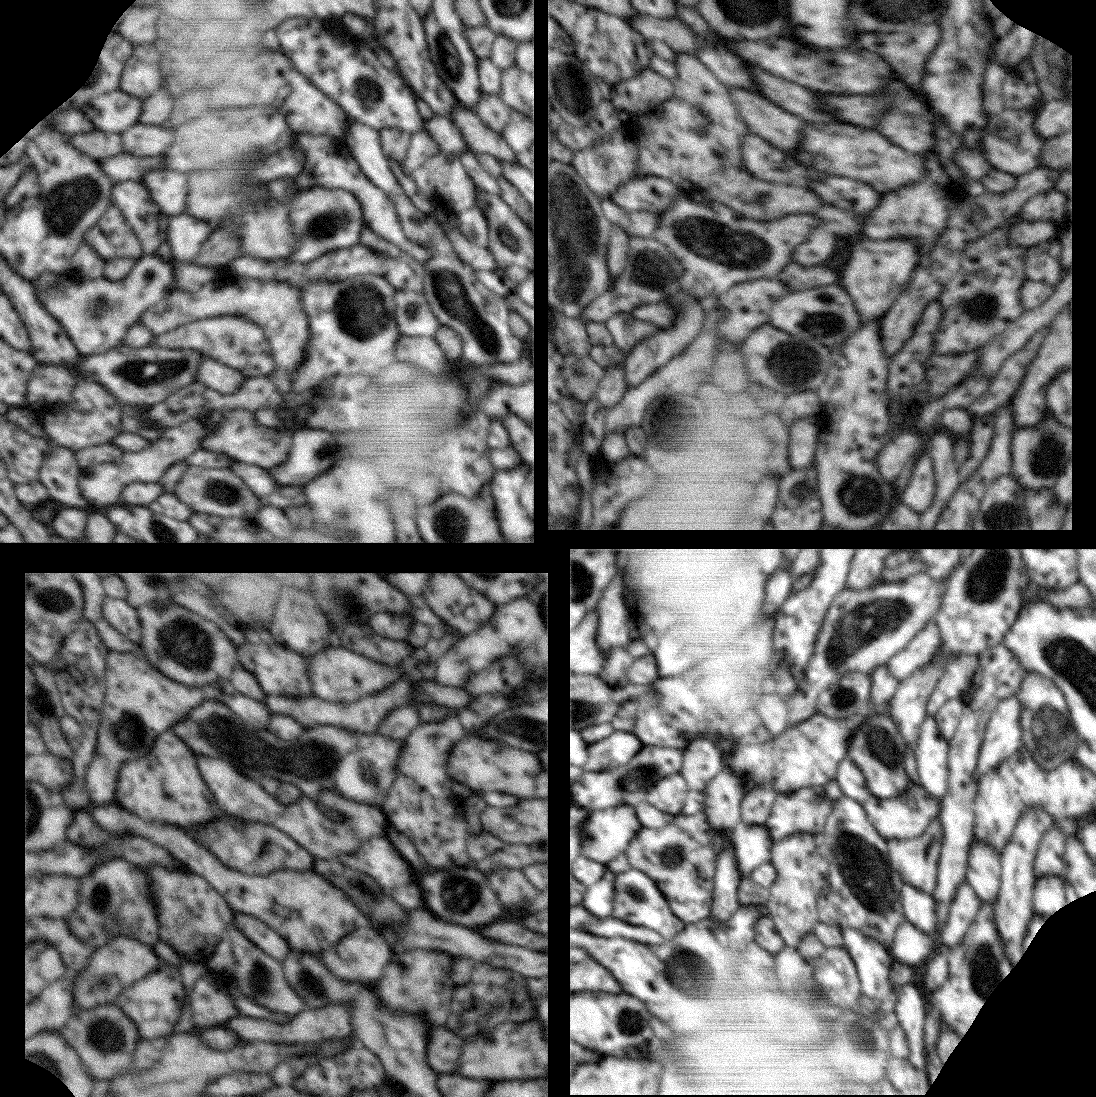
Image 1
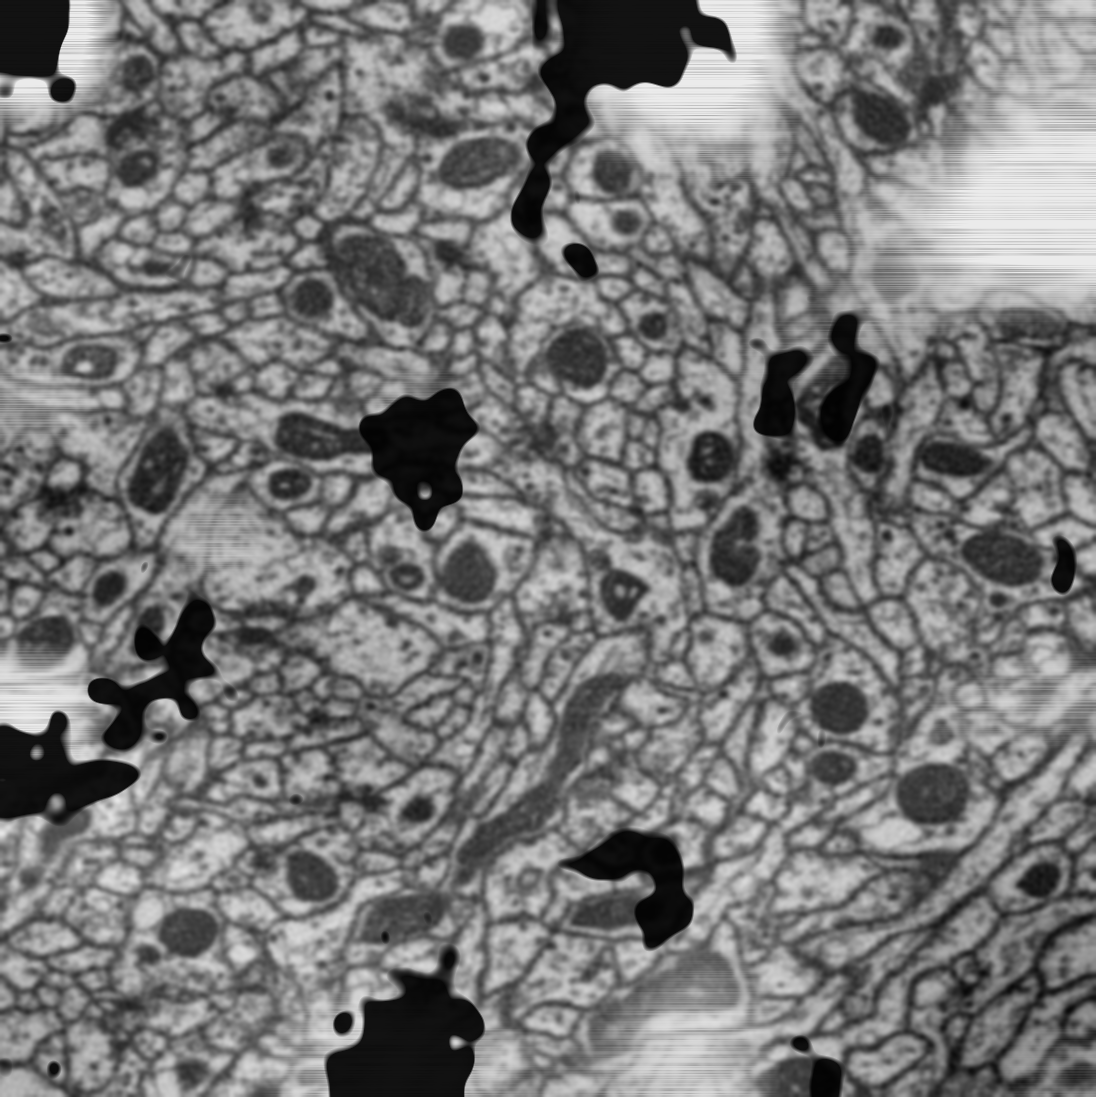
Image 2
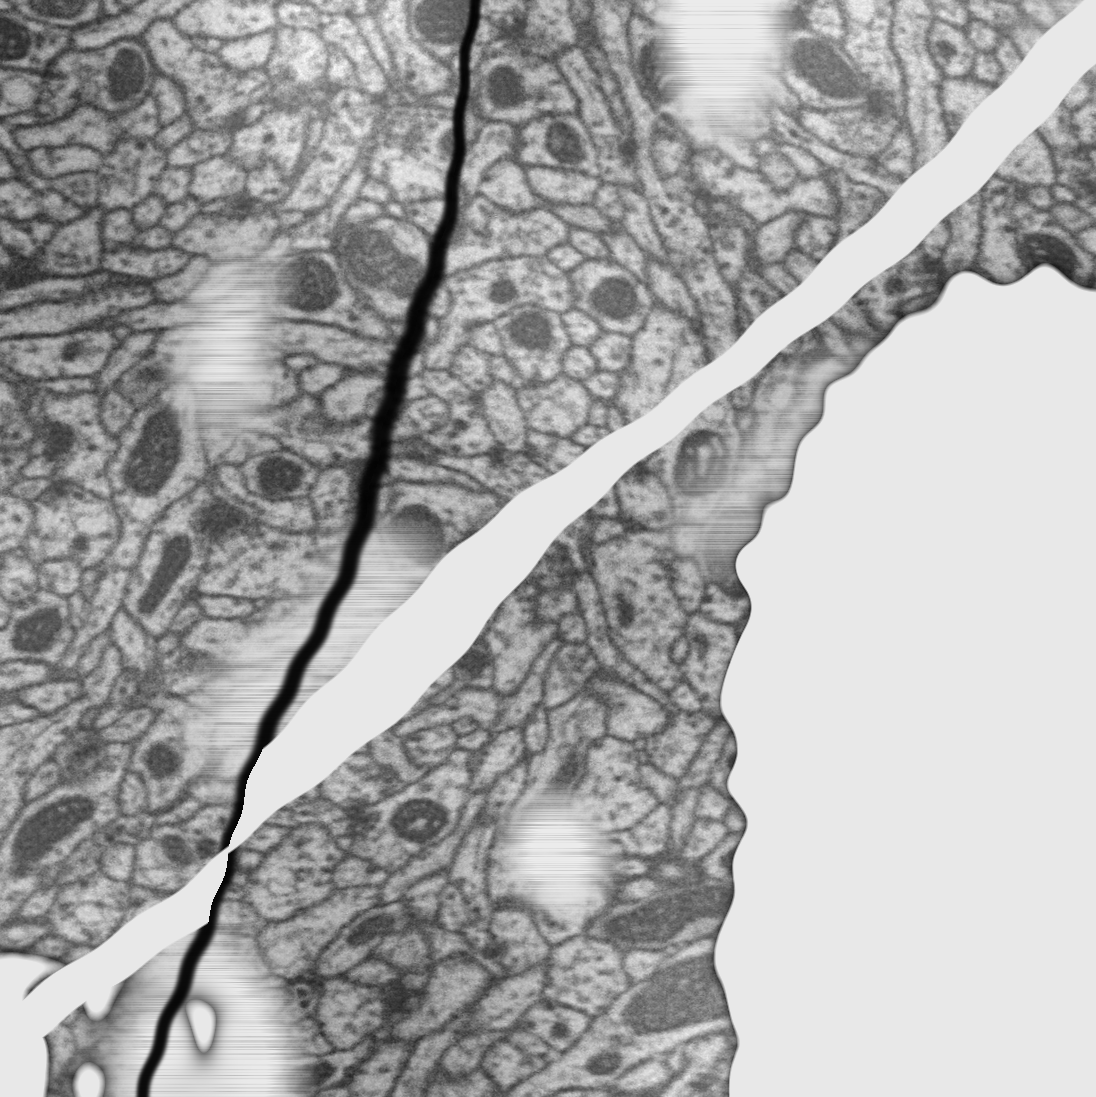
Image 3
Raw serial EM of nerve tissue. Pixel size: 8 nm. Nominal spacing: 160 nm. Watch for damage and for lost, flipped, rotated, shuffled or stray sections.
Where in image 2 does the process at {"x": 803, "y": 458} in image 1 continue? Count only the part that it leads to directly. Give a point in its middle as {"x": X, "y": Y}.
{"x": 670, "y": 267}

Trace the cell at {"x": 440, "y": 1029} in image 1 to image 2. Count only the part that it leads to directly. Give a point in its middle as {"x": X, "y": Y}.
{"x": 784, "y": 974}

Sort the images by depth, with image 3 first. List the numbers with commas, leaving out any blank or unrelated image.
3, 2, 1

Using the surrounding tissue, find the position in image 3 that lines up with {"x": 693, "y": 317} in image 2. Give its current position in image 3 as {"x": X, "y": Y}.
{"x": 662, "y": 295}

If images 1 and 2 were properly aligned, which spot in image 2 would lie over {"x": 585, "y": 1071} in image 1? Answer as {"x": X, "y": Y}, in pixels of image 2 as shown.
{"x": 918, "y": 944}

